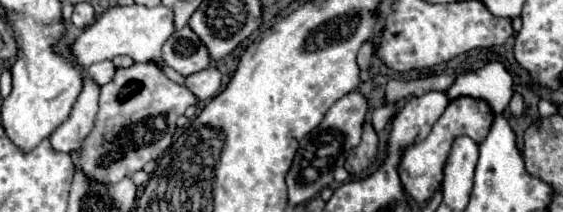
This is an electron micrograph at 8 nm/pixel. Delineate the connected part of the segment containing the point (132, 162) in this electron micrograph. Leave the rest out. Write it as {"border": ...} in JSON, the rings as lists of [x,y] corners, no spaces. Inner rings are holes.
{"border":[[[133,63],[127,69],[117,69],[115,77],[101,87],[99,113],[89,137],[85,137],[81,149],[71,153],[75,169],[83,171],[91,181],[105,181],[105,185],[131,177],[145,163],[165,153],[173,141],[177,117],[189,105],[195,105],[195,101],[195,95],[187,87],[167,79],[155,63]],[[137,127],[143,129],[141,141],[133,137]]]}

